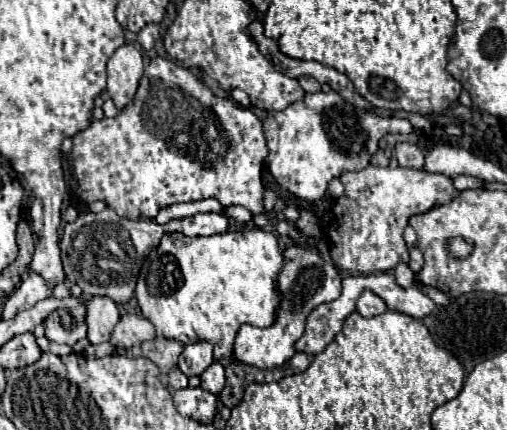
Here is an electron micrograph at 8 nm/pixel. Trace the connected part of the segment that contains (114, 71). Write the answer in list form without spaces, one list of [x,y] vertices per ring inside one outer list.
[[[123,44],[107,62],[107,92],[117,110],[127,106],[143,76],[143,58],[133,44]]]

